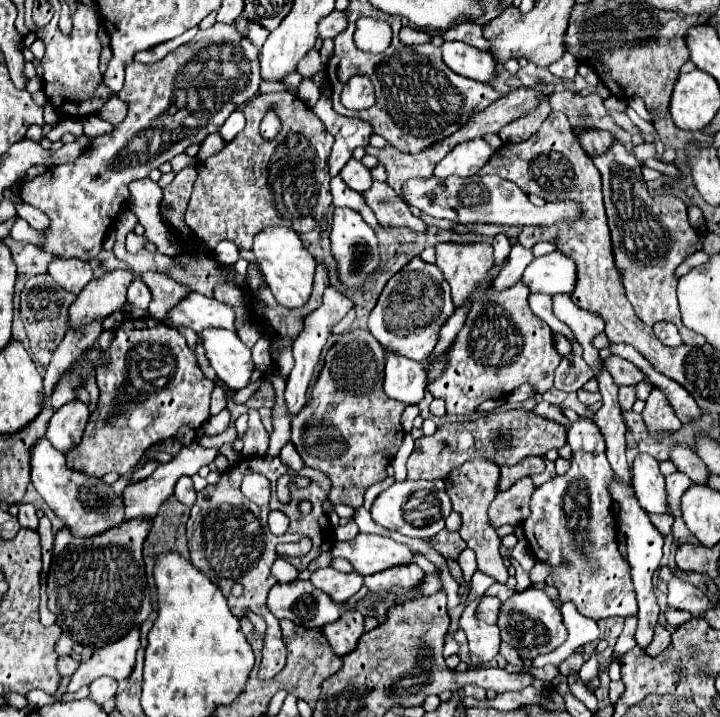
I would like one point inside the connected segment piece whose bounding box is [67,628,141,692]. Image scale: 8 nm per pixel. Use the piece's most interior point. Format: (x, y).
(117, 660)

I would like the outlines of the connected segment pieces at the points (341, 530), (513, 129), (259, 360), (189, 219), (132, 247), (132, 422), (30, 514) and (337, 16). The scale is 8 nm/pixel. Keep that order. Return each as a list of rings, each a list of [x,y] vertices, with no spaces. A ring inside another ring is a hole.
[[[351,518],[351,522],[347,526],[337,526],[335,528],[337,540],[353,540],[357,534],[359,534],[359,530],[357,530],[357,524],[355,524],[353,518]]]
[[[541,100],[537,104],[537,108],[533,112],[527,112],[525,116],[509,122],[499,133],[504,144],[521,142],[527,140],[529,136],[533,136],[533,132],[537,132],[537,128],[543,124],[543,120],[551,114],[551,106],[547,100]]]
[[[262,336],[251,349],[255,369],[266,370],[271,367],[273,361],[270,357],[270,339],[268,336]]]
[[[259,94],[243,106],[243,114],[247,118],[245,130],[219,154],[197,166],[199,176],[185,214],[187,226],[211,250],[221,240],[251,250],[253,236],[267,226],[287,226],[297,234],[311,232],[333,202],[327,166],[333,136],[325,132],[321,120],[297,94]],[[269,108],[277,108],[281,116],[281,132],[273,140],[265,140],[260,134],[260,123]],[[263,146],[267,146],[267,160]]]
[[[131,232],[131,234],[127,234],[127,242],[125,242],[125,248],[127,248],[127,252],[135,254],[137,250],[141,250],[141,248],[145,246],[145,242],[147,242],[147,238],[145,238],[145,236],[137,236],[135,232]]]
[[[139,318],[125,320],[115,330],[115,338],[107,350],[111,364],[107,368],[99,368],[97,386],[99,386],[99,402],[95,412],[89,416],[85,436],[77,448],[67,454],[67,466],[95,478],[105,476],[107,472],[125,474],[129,472],[143,456],[143,452],[167,438],[173,438],[181,426],[199,428],[209,420],[209,400],[215,384],[203,376],[199,370],[195,352],[187,346],[183,334],[175,328],[167,326],[161,320]]]
[[[21,504],[17,518],[19,518],[19,524],[21,524],[23,528],[29,528],[29,530],[35,530],[35,532],[37,532],[39,518],[37,518],[37,514],[35,514],[33,504]]]
[[[333,10],[329,16],[325,16],[319,22],[319,34],[321,34],[321,38],[333,38],[333,36],[345,32],[345,28],[347,28],[345,12],[339,12],[339,10]]]

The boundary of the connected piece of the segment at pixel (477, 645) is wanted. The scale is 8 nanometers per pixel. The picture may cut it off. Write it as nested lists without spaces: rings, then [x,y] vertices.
[[[481,598],[477,600],[471,600],[463,614],[461,614],[461,630],[465,632],[467,636],[467,642],[469,642],[469,650],[471,654],[479,656],[483,664],[487,664],[489,660],[493,660],[497,654],[499,654],[499,642],[501,642],[501,636],[499,636],[499,628],[497,626],[489,626],[481,620],[477,620],[475,616],[475,610],[477,610],[477,604],[479,604]]]

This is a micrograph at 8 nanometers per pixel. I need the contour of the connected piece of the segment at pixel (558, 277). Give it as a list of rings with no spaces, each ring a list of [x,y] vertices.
[[[555,250],[541,258],[535,258],[523,272],[523,282],[531,292],[543,294],[573,294],[577,284],[575,262],[563,252]]]

